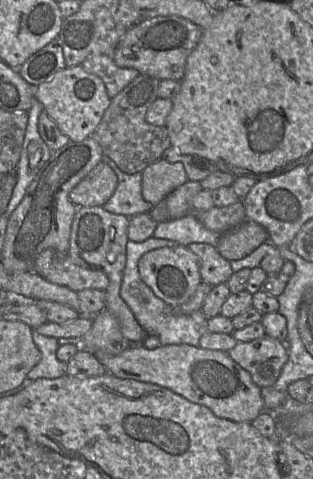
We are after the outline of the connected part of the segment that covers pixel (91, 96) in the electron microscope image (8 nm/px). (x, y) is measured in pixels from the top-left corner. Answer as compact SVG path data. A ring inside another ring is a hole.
M80 66L65 67L35 88L35 98L55 122L60 132L72 142L93 136L104 112L110 105L104 82Z

